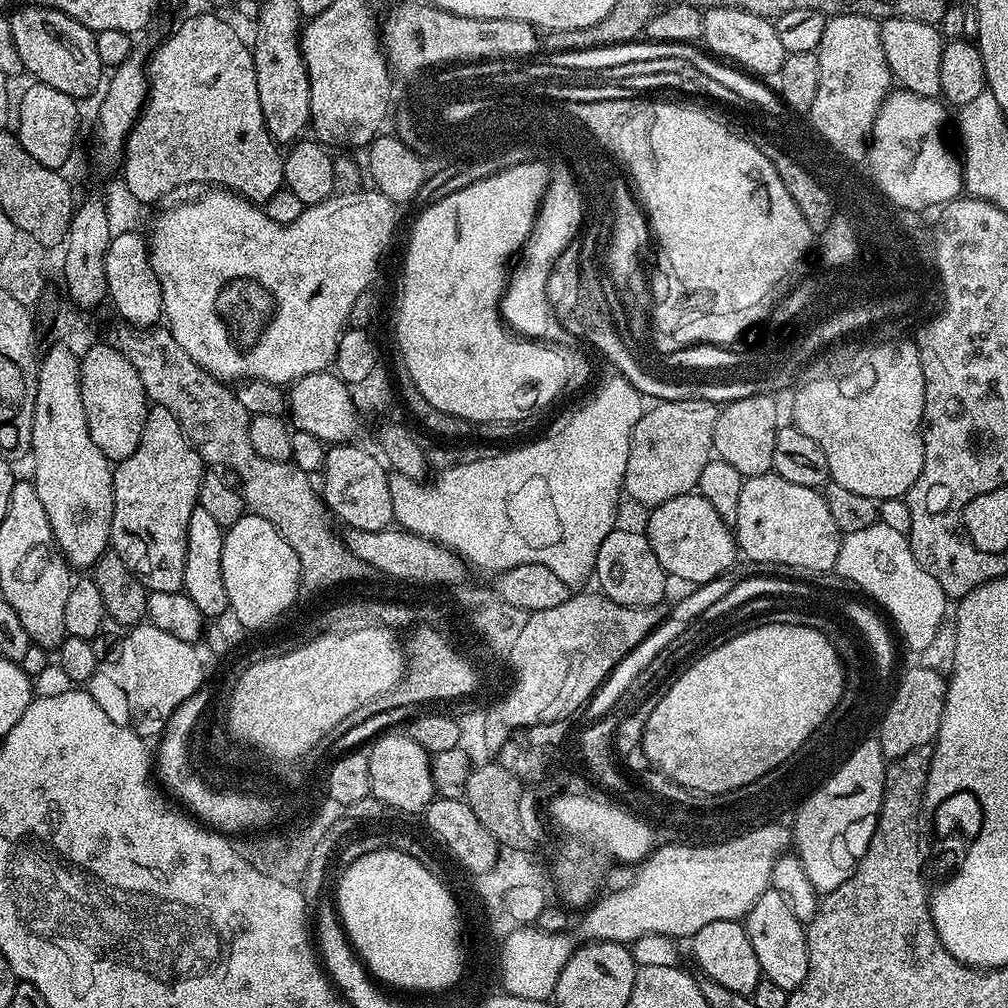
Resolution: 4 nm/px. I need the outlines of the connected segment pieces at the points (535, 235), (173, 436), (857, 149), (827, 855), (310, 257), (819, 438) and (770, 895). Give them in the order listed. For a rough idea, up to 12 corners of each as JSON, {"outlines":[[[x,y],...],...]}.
{"outlines":[[[552,172],[532,233],[511,269],[500,315],[513,333],[564,336],[547,279],[581,234],[584,200]],[[149,407],[112,474],[111,551],[178,592],[204,461]],[[829,16],[810,120],[858,157],[893,91],[880,24]],[[861,739],[795,809],[796,857],[838,890],[874,838],[886,761]],[[227,190],[147,237],[163,319],[216,380],[336,359],[397,205],[289,224]],[[911,339],[803,369],[791,423],[831,483],[907,497],[924,461]],[[769,887],[742,921],[763,979],[808,973],[805,925]]]}

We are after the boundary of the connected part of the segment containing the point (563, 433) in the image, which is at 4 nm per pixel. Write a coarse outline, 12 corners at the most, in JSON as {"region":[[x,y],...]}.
{"region":[[608,370],[541,440],[389,475],[393,521],[576,586],[646,397]]}

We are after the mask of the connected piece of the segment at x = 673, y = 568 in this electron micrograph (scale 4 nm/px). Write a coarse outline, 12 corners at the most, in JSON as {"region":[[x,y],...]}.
{"region":[[704,496],[649,512],[646,535],[688,586],[737,563],[733,529]]}

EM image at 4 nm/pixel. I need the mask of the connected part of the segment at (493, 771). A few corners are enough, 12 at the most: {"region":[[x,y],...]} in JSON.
{"region":[[477,763],[463,799],[497,845],[531,852],[544,820],[529,785]]}

